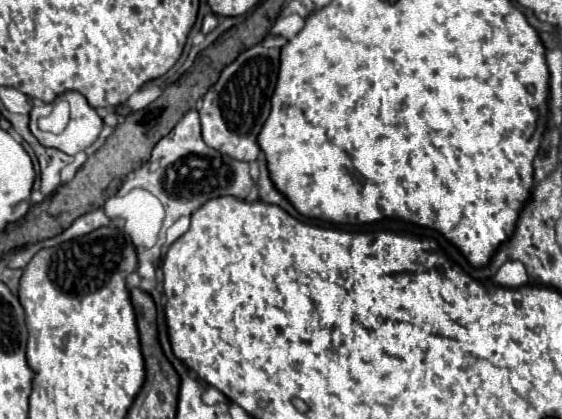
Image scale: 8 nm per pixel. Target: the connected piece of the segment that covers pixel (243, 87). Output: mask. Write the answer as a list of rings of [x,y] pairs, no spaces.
[[[267,36],[253,48],[241,52],[235,62],[223,68],[217,84],[213,84],[203,96],[203,106],[199,110],[203,140],[209,148],[215,148],[235,160],[257,160],[261,154],[257,136],[271,112],[271,96],[279,72],[279,52],[285,44],[287,40],[283,36]]]

